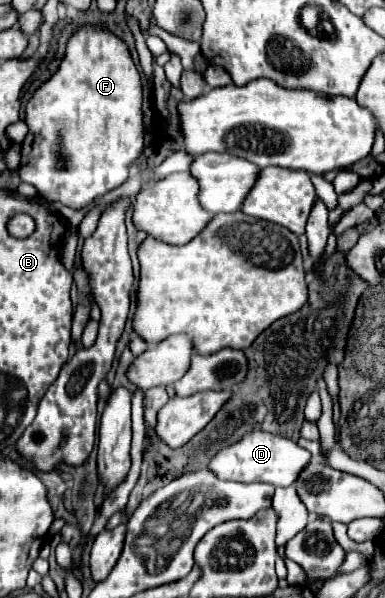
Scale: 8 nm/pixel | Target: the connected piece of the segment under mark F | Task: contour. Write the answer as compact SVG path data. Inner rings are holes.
M101 27L79 29L67 45L59 71L35 91L27 105L25 121L29 135L21 145L21 181L35 185L39 195L47 201L59 201L75 209L83 209L87 203L123 185L129 177L129 169L145 147L141 101L141 75L127 45Z

